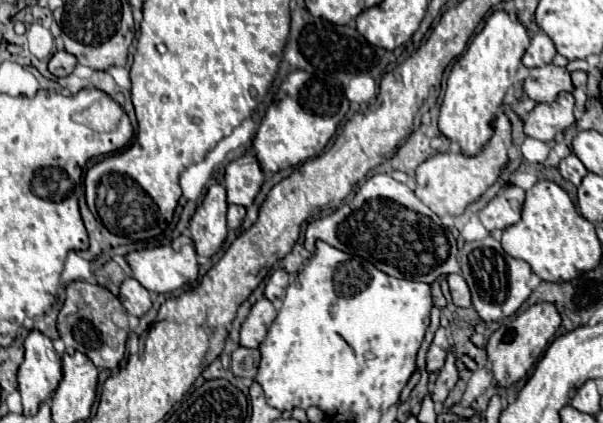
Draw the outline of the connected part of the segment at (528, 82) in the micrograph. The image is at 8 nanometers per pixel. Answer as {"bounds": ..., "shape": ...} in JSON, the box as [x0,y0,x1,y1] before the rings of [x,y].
{"bounds":[525,65,573,103],"shape":[[[547,65],[529,69],[529,77],[525,79],[525,95],[539,103],[551,103],[557,99],[561,91],[573,91],[571,73],[563,67]]]}

